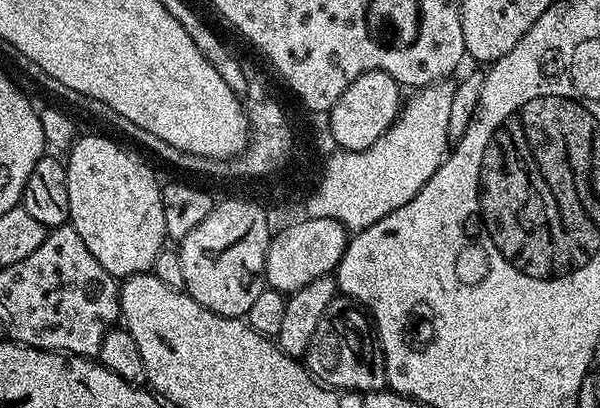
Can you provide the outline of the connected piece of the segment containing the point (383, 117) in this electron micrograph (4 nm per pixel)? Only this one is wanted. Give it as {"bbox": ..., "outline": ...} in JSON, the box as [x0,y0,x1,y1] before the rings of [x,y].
{"bbox":[329,72,402,152],"outline":[[[367,72],[354,78],[354,82],[346,86],[342,98],[334,102],[332,111],[329,112],[330,130],[333,131],[337,149],[345,152],[361,152],[374,146],[374,142],[378,142],[378,138],[386,134],[386,130],[400,114],[402,107],[400,92],[402,92],[401,84],[385,72]]]}

